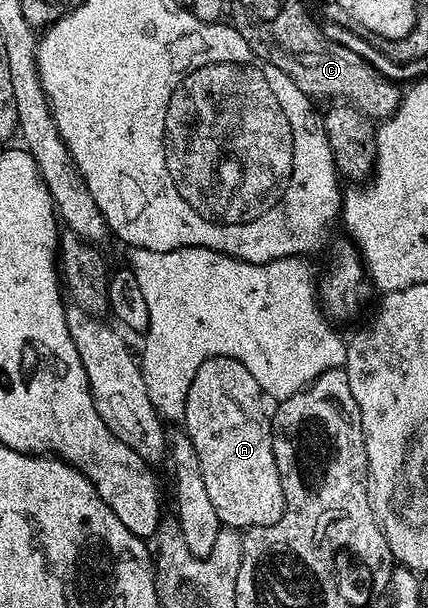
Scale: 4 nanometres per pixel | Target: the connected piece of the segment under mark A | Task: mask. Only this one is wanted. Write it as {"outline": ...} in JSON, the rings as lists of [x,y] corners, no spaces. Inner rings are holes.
{"outline":[[[211,356],[201,362],[197,374],[193,374],[193,382],[185,398],[181,424],[197,450],[205,490],[209,490],[220,525],[236,530],[273,526],[284,506],[279,467],[273,454],[271,416],[263,409],[263,403],[265,400],[257,386],[257,378],[253,378],[242,362],[228,356]]]}

